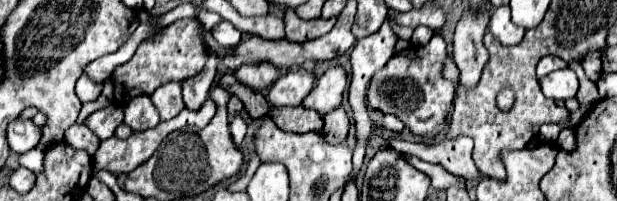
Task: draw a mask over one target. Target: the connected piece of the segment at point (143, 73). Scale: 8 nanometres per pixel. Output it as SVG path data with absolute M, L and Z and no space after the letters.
M196 18L176 20L168 26L168 30L164 30L164 38L160 38L160 42L142 42L136 54L126 64L114 70L114 82L118 86L122 84L126 90L138 90L150 96L152 90L156 90L156 86L160 84L172 80L182 82L184 78L196 76L208 60L208 44L203 34L206 34L206 28L203 28Z

